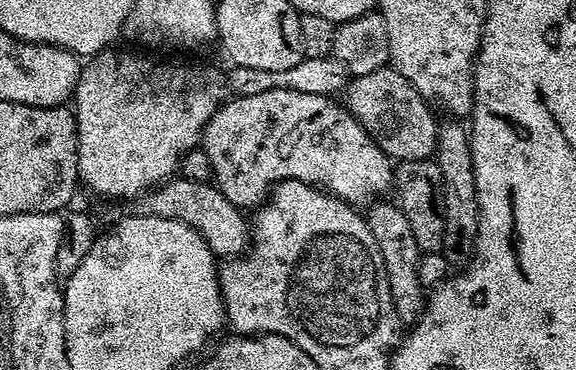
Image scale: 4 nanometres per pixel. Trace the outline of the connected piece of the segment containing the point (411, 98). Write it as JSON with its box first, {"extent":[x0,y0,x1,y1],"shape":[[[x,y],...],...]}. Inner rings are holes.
{"extent":[344,64,439,162],"shape":[[[387,64],[376,68],[376,72],[351,77],[346,83],[344,105],[391,160],[407,162],[435,157],[439,119],[434,119],[431,103],[422,98],[393,66]]]}

